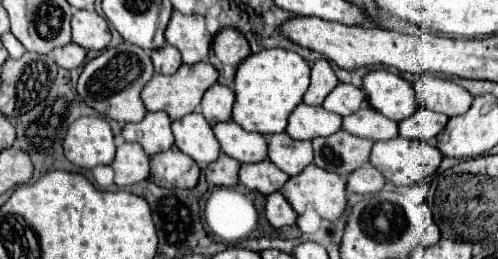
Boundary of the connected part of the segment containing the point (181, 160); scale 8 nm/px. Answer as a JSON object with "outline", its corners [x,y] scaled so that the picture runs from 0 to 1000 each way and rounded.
{"outline":[[[345,568],[301,606],[301,691],[333,730],[390,730],[402,691],[402,645],[357,568]]]}

